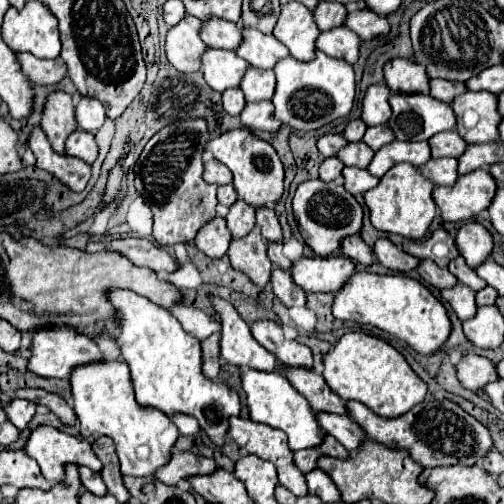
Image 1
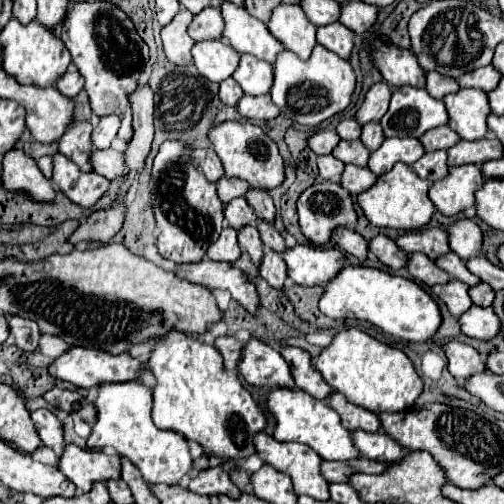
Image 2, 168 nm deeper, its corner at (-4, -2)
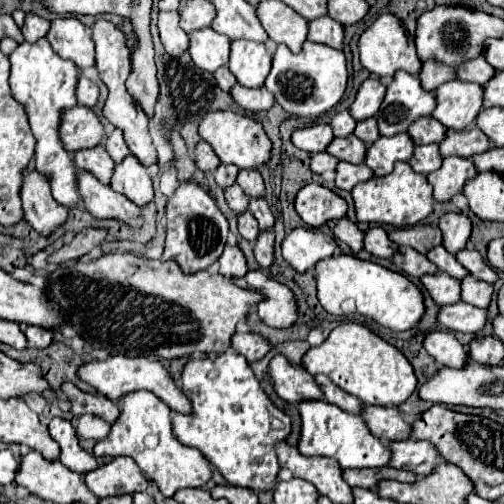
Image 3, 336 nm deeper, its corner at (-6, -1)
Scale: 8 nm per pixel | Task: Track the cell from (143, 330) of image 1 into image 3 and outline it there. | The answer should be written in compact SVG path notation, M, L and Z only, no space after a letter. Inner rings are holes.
M224 352L214 362L210 358L188 360L188 364L184 366L184 372L182 372L182 390L192 400L194 414L184 416L184 414L174 412L172 426L174 426L176 438L186 446L198 448L210 460L210 464L222 472L222 476L232 486L252 488L252 490L260 490L260 492L272 490L278 482L278 472L280 472L274 444L284 442L290 436L292 420L288 414L284 414L280 408L276 408L274 402L266 396L266 392L260 386L260 380L254 376L246 358L242 358L240 354Z

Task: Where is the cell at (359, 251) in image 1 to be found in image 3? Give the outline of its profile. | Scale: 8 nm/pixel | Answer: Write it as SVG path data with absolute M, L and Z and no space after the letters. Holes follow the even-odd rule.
M340 218L340 220L336 222L336 226L332 226L330 230L332 230L332 234L334 234L338 240L342 240L344 244L348 244L354 254L362 250L364 232L362 232L354 222L350 222L348 218Z

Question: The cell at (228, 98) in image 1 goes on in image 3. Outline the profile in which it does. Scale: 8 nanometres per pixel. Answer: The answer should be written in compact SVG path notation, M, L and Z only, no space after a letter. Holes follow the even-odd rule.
M220 66L216 72L214 72L214 78L216 78L216 82L218 82L218 86L222 88L222 90L230 90L230 86L234 86L234 82L236 82L236 78L234 78L234 74L228 70L228 66Z

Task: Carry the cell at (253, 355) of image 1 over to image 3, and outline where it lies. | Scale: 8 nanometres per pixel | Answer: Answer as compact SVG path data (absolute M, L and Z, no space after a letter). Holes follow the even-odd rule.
M274 356L268 370L270 378L274 380L274 390L282 400L290 404L300 404L304 400L324 400L324 392L316 384L314 376L302 366L292 366L284 356Z

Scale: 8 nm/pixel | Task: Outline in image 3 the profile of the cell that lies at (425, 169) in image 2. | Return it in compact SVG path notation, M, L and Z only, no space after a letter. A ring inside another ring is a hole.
M438 144L416 146L408 164L412 166L412 170L416 170L420 174L430 174L430 172L438 170L442 166L442 156L438 152Z

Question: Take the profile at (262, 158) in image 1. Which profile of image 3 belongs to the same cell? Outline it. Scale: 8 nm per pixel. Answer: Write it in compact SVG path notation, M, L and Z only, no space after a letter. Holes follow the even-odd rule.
M224 110L208 112L198 126L198 134L214 148L220 162L234 162L238 168L250 170L250 168L258 168L260 164L266 164L270 158L272 142L266 136L262 124L236 112L224 112Z

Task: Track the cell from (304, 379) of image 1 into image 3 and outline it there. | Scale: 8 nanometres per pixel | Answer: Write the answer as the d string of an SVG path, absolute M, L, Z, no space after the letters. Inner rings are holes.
M364 406L362 418L370 426L370 432L386 442L396 440L408 440L412 426L400 416L398 408L386 408L386 406Z

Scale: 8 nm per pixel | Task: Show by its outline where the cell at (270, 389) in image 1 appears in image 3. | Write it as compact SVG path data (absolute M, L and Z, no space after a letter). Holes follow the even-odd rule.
M306 400L298 408L302 416L302 438L298 450L302 456L330 456L336 458L342 468L384 468L390 464L390 448L382 444L380 438L372 436L360 416L348 414L324 400Z

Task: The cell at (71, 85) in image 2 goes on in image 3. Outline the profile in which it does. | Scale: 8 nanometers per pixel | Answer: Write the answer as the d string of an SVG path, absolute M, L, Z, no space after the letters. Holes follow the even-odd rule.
M80 78L78 86L76 86L76 96L78 96L78 104L86 106L86 108L94 108L96 102L98 102L98 86L94 82L90 82L88 78Z

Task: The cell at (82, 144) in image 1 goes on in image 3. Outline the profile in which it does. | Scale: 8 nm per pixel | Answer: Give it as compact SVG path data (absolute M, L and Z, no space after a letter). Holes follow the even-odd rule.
M132 154L126 156L124 162L116 166L110 186L118 194L124 194L126 198L130 198L140 208L148 206L154 200L152 178L148 174L148 168L142 166Z

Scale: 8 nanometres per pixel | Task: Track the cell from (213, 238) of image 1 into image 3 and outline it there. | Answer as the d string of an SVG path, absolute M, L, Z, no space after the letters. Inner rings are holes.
M226 246L218 262L220 262L220 274L228 278L242 278L248 272L246 258L238 246Z

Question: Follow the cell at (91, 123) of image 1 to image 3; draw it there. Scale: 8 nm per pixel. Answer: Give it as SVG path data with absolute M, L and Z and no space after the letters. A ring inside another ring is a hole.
M116 128L114 132L110 132L108 134L108 138L106 138L106 150L108 150L108 154L114 158L114 162L118 164L118 162L122 162L128 154L130 154L130 150L128 150L128 146L126 146L126 142L124 142L124 136L122 136L122 132Z

